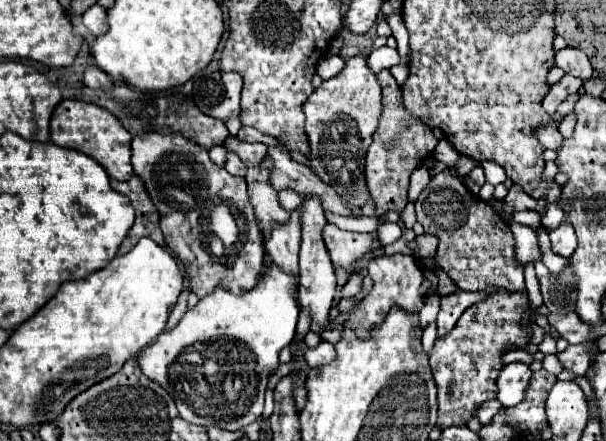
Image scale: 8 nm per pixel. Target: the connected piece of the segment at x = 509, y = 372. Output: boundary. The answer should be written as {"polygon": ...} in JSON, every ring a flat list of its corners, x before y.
{"polygon":[[507,364,499,378,497,378,497,400,505,406,505,408,511,408,519,402,525,400,525,390,529,386,529,380,531,380,531,370,527,364]]}

